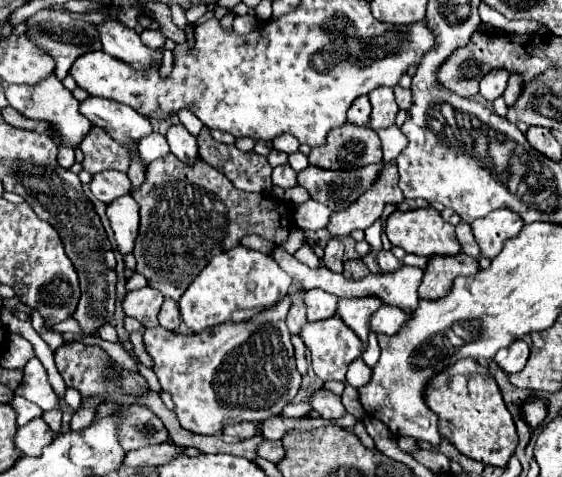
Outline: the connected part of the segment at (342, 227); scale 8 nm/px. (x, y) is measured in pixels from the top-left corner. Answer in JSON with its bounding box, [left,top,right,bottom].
[326,162,404,236]

